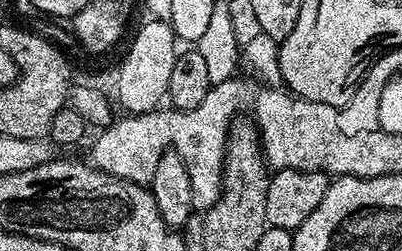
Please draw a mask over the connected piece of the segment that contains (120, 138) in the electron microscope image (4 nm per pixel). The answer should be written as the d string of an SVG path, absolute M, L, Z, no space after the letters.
M233 79L226 83L213 85L212 90L206 95L206 99L202 99L202 103L190 111L171 107L157 107L152 112L140 116L122 116L121 121L119 118L107 126L101 132L104 134L93 143L92 157L90 156L91 164L101 169L103 173L120 177L123 181L133 181L139 185L147 186L154 175L154 167L158 167L162 155L169 152L171 147L183 159L186 171L190 175L193 206L200 211L208 210L220 198L220 188L224 178L224 148L228 142L228 129L232 126L234 118L239 114L236 112L239 111L240 104L248 97L248 85L240 80Z

